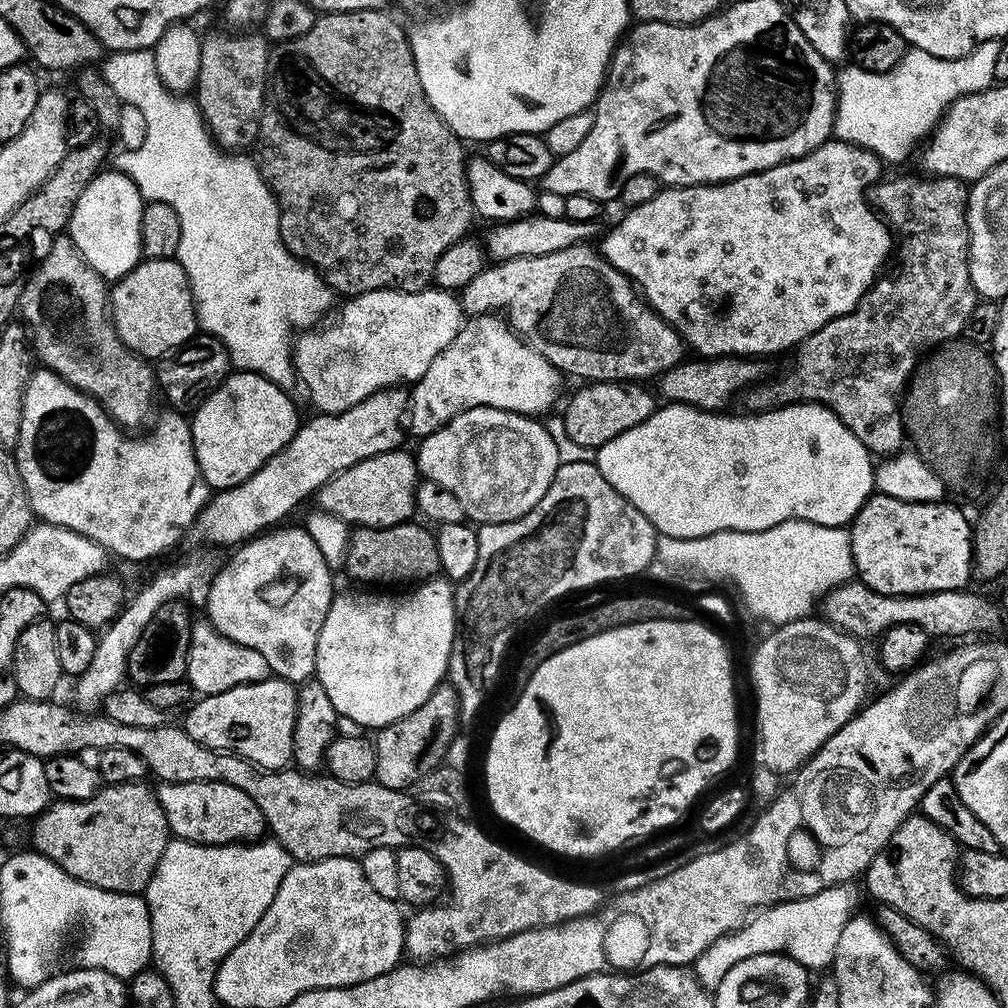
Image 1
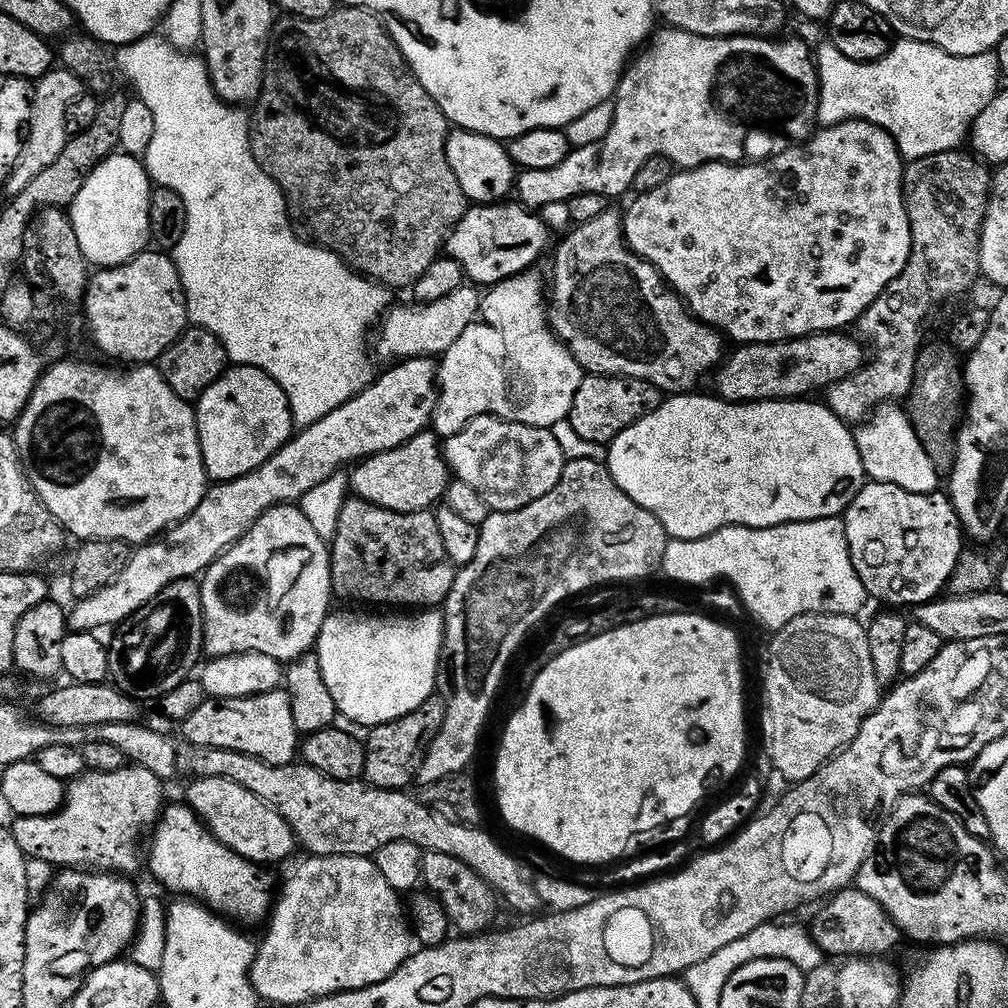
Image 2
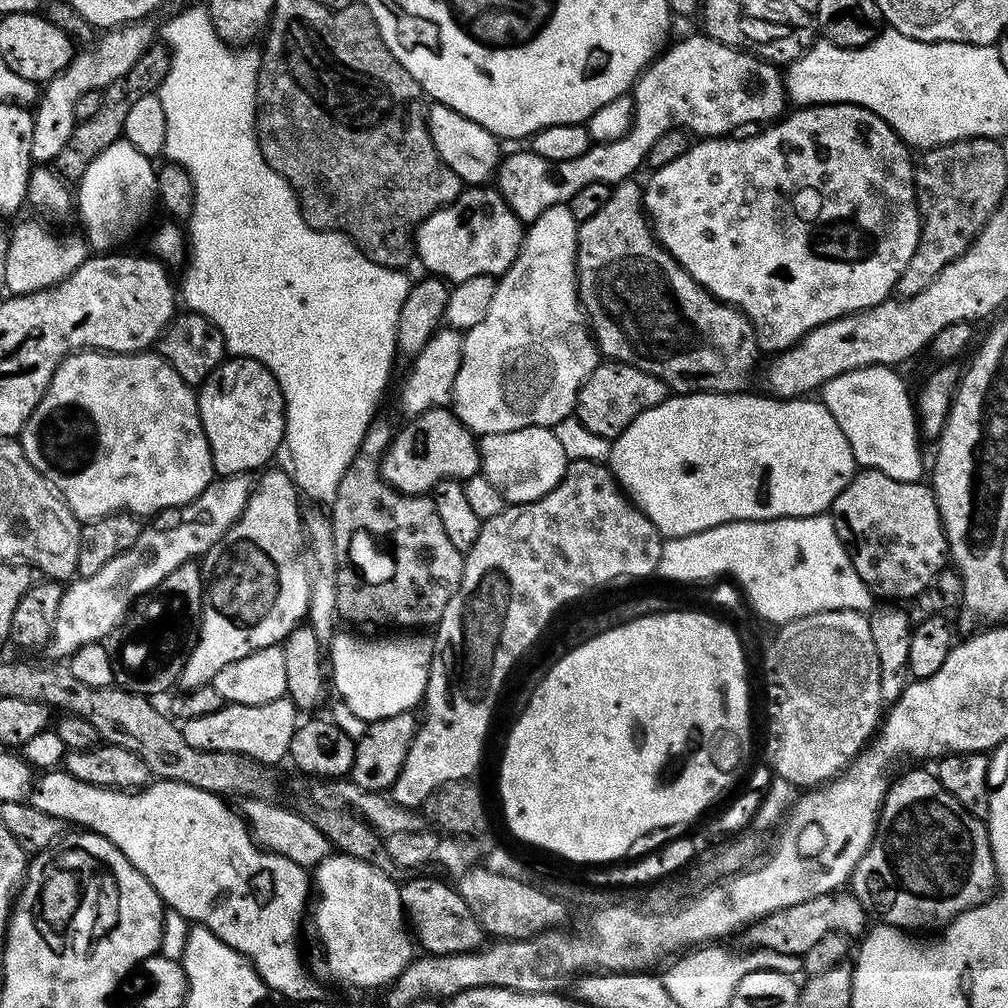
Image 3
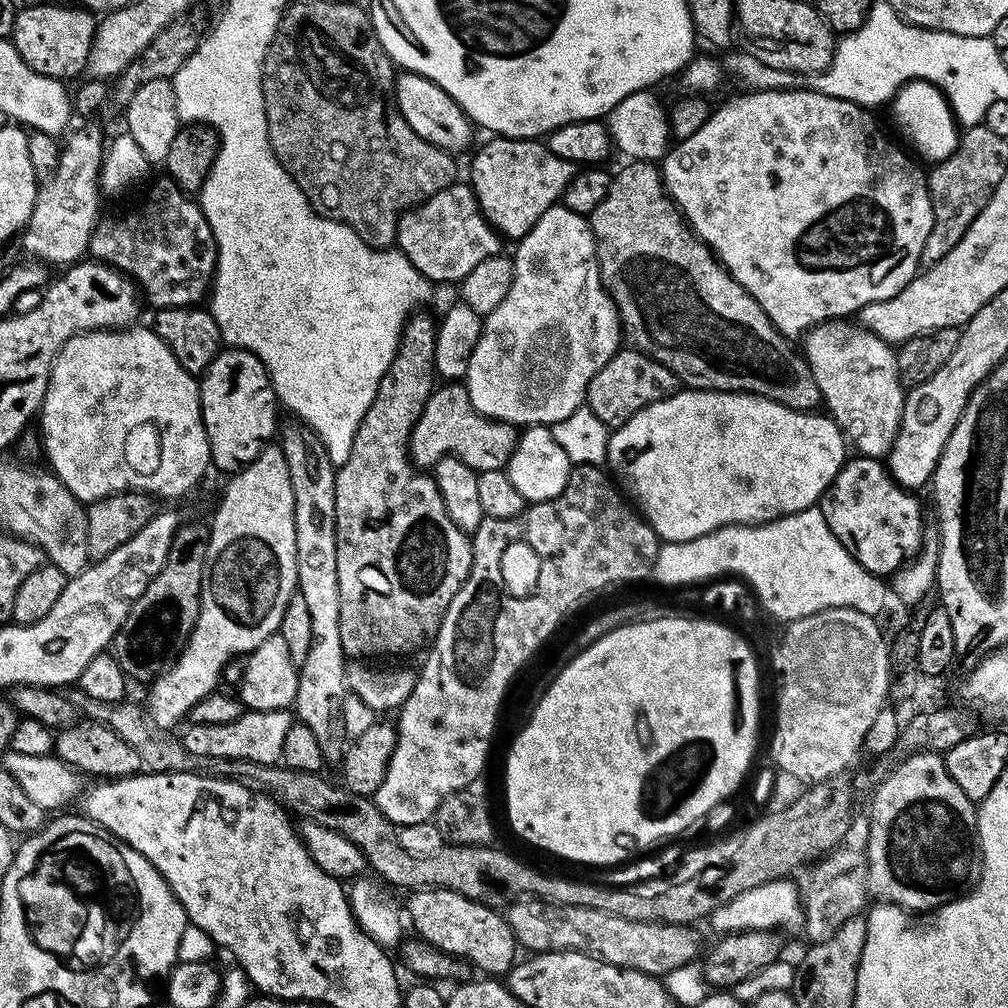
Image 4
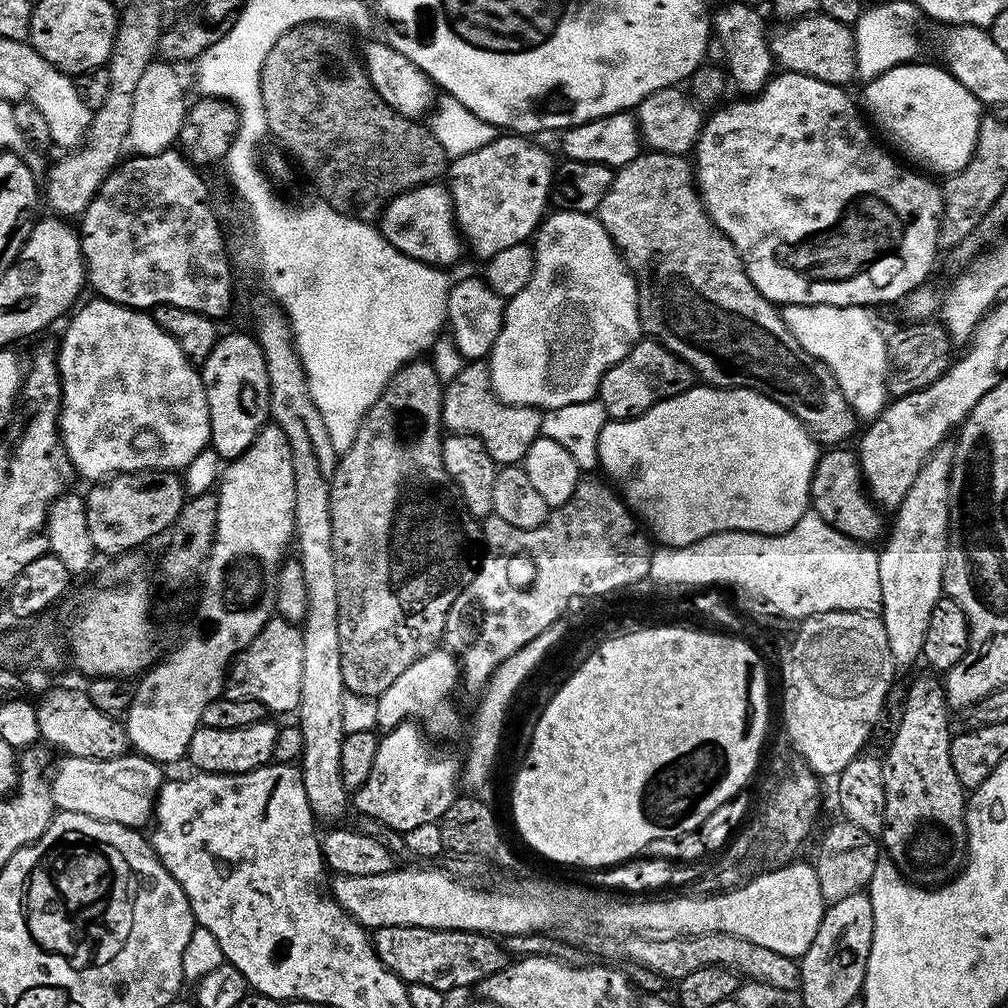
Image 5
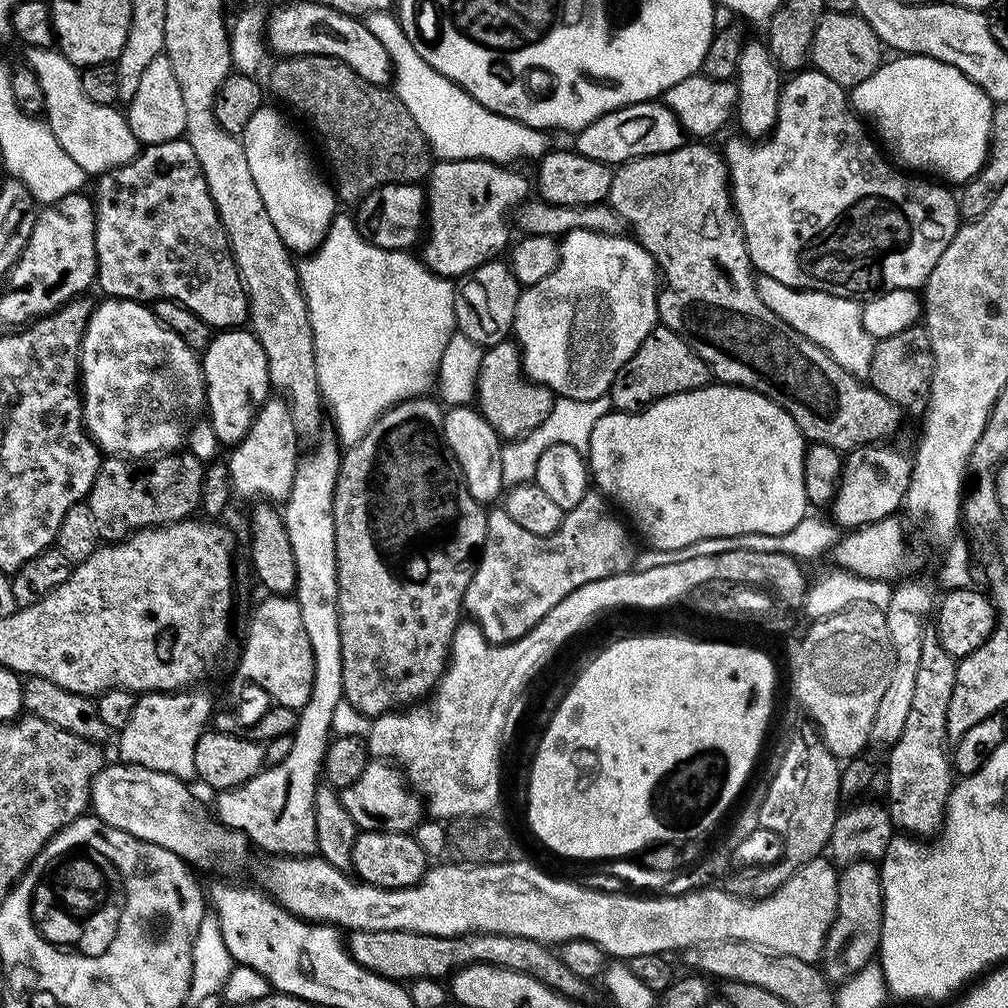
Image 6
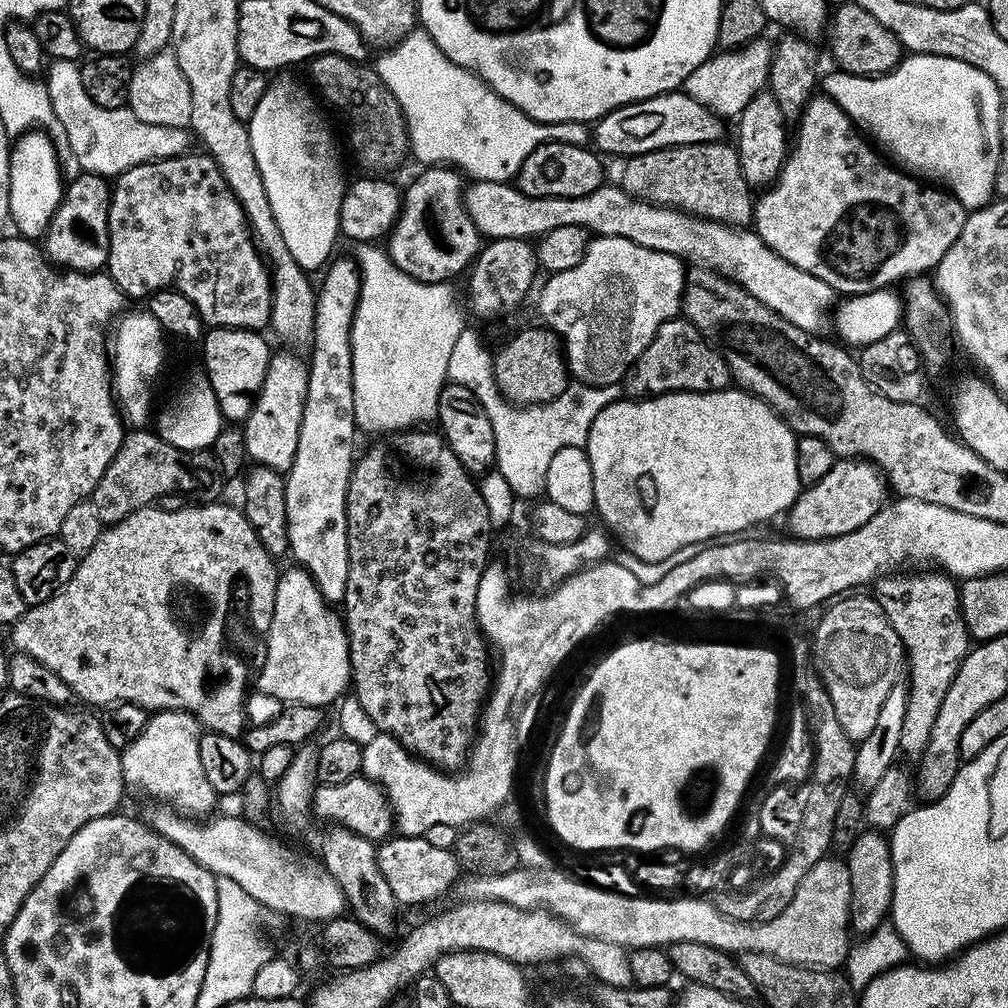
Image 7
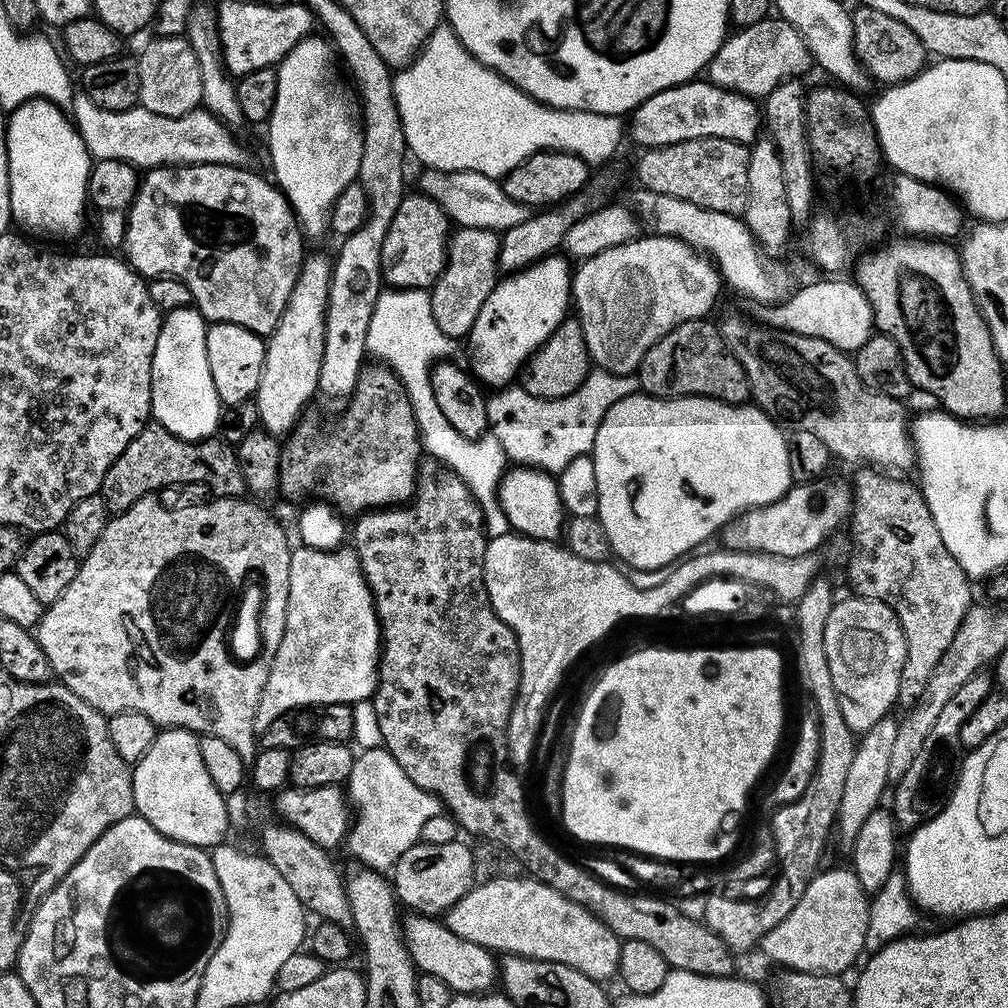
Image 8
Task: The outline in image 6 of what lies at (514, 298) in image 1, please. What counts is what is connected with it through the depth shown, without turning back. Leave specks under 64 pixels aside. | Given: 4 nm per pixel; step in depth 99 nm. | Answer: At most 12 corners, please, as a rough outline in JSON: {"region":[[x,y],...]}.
{"region":[[723,155],[615,165],[659,323],[721,384],[851,450],[896,405],[762,298]]}

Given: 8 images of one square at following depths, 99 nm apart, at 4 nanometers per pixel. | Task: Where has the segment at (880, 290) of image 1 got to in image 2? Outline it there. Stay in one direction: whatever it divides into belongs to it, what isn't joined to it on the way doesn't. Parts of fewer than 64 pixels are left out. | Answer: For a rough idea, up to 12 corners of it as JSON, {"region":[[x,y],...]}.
{"region":[[960,148],[905,163],[906,266],[854,322],[870,358],[839,420],[912,391],[924,319],[980,276],[992,173]]}

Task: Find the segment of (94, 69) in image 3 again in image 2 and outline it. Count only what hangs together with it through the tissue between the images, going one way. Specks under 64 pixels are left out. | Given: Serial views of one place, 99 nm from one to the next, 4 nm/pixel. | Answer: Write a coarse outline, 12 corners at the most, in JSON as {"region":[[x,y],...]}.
{"region":[[63,66],[33,83],[24,149],[3,181],[22,191],[69,138],[66,106],[85,88]]}

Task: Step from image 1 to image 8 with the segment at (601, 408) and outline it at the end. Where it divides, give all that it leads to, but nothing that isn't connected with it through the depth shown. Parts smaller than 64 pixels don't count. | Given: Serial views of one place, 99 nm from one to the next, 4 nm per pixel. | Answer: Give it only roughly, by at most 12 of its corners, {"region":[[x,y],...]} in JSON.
{"region":[[682,322],[646,350],[641,393],[749,399],[719,327]]}

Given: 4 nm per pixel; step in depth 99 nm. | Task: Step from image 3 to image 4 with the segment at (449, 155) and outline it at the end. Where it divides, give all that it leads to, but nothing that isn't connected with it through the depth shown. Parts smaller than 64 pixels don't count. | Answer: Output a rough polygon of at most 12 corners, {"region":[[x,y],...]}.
{"region":[[401,71],[394,103],[418,138],[453,154],[474,125],[430,78]]}

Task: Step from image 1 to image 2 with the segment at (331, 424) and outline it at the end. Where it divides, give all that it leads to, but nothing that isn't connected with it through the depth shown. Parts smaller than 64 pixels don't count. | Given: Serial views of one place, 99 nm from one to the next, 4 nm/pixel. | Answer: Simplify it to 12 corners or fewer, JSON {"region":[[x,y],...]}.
{"region":[[430,356],[395,361],[262,466],[213,483],[68,612],[127,621],[275,504],[429,427]]}

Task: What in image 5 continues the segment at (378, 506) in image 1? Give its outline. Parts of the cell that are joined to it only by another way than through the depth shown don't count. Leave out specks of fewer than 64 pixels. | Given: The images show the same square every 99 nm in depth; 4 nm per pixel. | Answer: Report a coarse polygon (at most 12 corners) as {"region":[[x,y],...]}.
{"region":[[487,363],[443,385],[441,425],[477,436],[497,466],[542,435],[539,408],[503,404]]}

